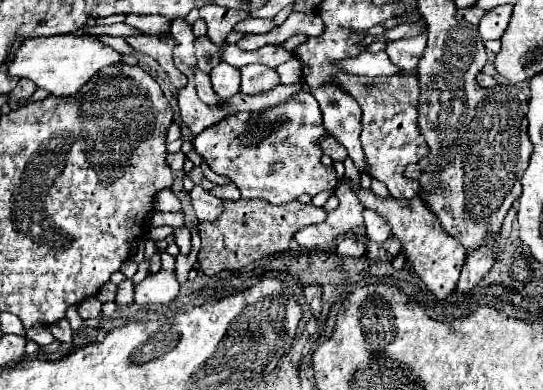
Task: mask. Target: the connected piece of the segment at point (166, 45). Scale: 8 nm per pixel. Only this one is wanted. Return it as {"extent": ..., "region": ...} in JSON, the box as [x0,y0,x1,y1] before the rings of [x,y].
{"extent":[125,34,187,88],"region":[[[143,34],[143,36],[129,36],[125,40],[137,52],[143,52],[143,54],[151,56],[153,60],[157,60],[161,64],[161,68],[167,72],[167,76],[169,76],[169,80],[173,82],[175,88],[183,88],[187,84],[187,82],[177,80],[177,70],[175,70],[175,64],[173,64],[173,46],[175,46],[175,40],[171,36],[161,38],[161,36]]]}

